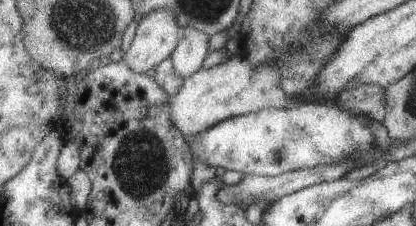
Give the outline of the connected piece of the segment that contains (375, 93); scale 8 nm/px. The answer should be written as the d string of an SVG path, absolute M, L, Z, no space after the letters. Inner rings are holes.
M360 84L356 88L342 90L336 98L342 109L361 112L362 115L382 123L385 112L384 89L378 84Z

